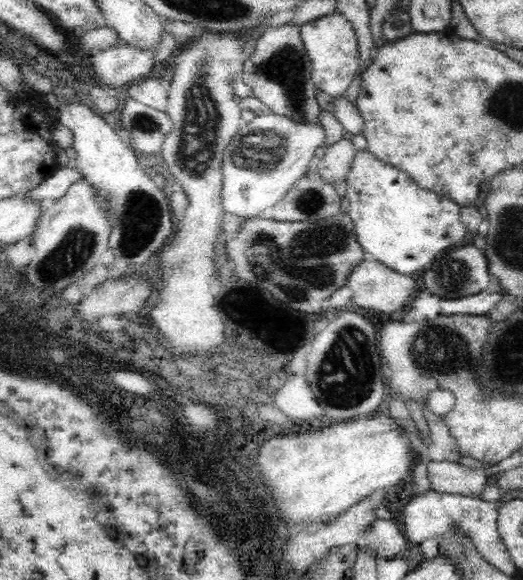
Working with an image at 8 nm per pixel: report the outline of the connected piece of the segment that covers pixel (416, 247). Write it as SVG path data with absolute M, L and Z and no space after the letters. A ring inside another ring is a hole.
M368 150L356 153L346 185L347 198L350 200L347 214L353 223L356 241L365 253L396 273L412 277L412 273L428 269L438 253L456 248L466 237L465 227L460 221L461 207L457 203L448 200L448 197L420 189L405 173L394 169L392 165L384 165Z

